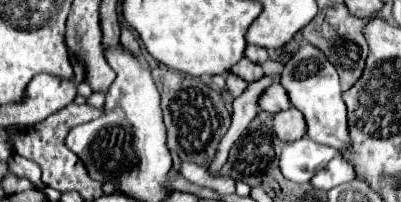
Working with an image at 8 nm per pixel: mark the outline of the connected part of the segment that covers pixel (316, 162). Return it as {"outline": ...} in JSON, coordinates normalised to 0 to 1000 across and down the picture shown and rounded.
{"outline":[[[751,683],[711,713],[696,782],[696,832],[716,891],[756,911],[771,901],[835,762],[840,743],[820,723]]]}

